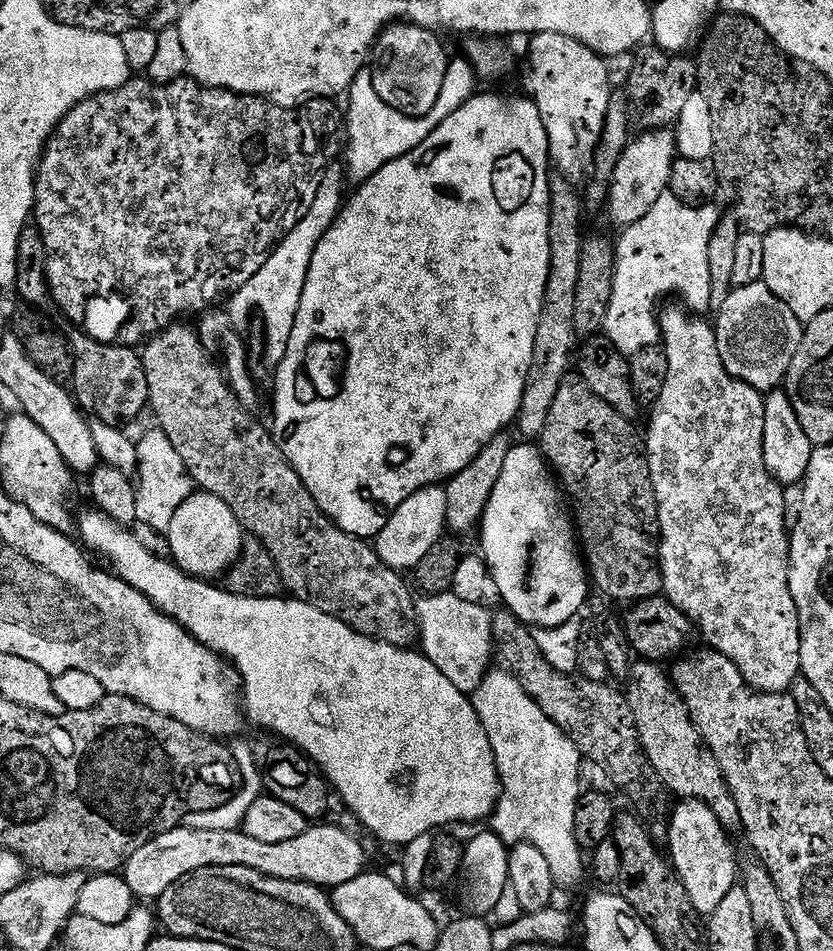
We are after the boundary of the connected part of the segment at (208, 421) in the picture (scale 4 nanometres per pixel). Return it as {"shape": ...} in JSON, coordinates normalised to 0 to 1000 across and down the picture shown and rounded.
{"shape":[[[226,339],[205,341],[181,354],[172,363],[170,377],[175,389],[178,429],[192,445],[188,446],[191,453],[197,454],[209,473],[214,473],[221,495],[229,501],[232,510],[267,524],[267,528],[281,536],[281,545],[286,545],[294,560],[315,569],[334,595],[334,604],[339,604],[342,619],[354,630],[376,635],[437,669],[474,681],[495,681],[501,676],[504,658],[499,654],[499,631],[492,614],[490,619],[489,612],[480,607],[484,605],[477,598],[466,597],[443,569],[415,562],[384,535],[363,503],[358,503],[353,490],[348,490],[331,468],[331,460],[306,442],[301,432],[287,425],[261,375],[242,364],[236,346],[221,340]]]}

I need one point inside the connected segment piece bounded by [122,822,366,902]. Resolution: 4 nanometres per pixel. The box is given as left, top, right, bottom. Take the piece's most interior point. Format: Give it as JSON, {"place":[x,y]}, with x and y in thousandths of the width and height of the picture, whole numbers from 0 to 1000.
{"place":[391,900]}

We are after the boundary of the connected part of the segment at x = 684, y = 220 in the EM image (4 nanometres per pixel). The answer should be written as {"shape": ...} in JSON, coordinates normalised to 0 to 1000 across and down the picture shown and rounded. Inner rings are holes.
{"shape":[[[801,201],[795,204],[795,208],[790,208],[790,212],[785,212],[785,217],[780,217],[780,225],[776,225],[776,229],[771,229],[766,233],[758,236],[755,240],[748,241],[743,245],[744,253],[738,253],[737,260],[739,263],[739,283],[737,284],[737,301],[732,309],[732,326],[727,326],[727,339],[725,340],[723,349],[732,355],[732,360],[737,360],[737,364],[750,374],[758,376],[764,371],[776,368],[777,366],[786,366],[794,361],[795,354],[792,352],[792,338],[790,335],[790,323],[788,319],[791,318],[796,311],[802,311],[806,307],[813,307],[821,317],[819,317],[822,325],[830,326],[836,330],[845,330],[850,328],[852,322],[852,250],[857,246],[857,242],[862,238],[867,223],[866,220],[860,220],[858,213],[850,213],[842,219],[830,219],[820,216],[814,208],[809,208],[806,202]]]}

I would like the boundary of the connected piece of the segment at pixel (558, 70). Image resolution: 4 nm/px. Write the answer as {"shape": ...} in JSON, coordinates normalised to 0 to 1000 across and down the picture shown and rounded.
{"shape":[[[647,34],[633,46],[634,67],[639,70],[636,101],[646,111],[646,120],[651,120],[651,132],[655,132],[661,171],[669,182],[681,185],[688,191],[696,191],[706,180],[712,180],[715,160],[720,156],[720,146],[727,132],[727,120],[737,100],[737,94],[730,89],[731,64],[699,44],[664,34]]]}

